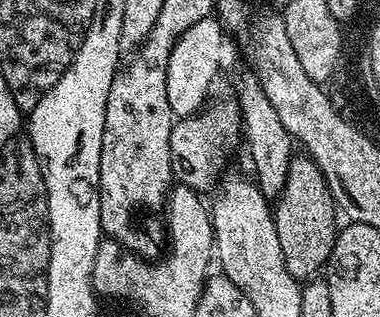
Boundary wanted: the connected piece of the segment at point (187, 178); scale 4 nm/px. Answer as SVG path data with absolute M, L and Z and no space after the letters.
M229 98L218 102L210 101L200 112L189 117L178 117L171 132L171 164L174 179L182 186L205 192L209 185L222 177L221 169L229 158L229 153L243 138L243 119L238 103Z

